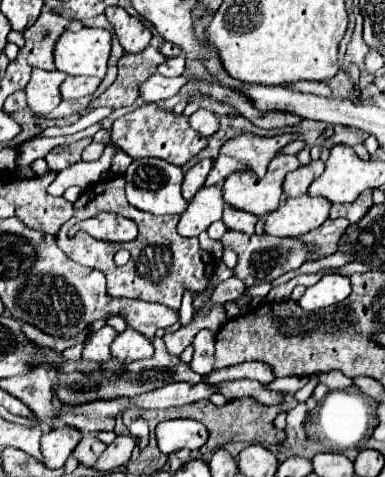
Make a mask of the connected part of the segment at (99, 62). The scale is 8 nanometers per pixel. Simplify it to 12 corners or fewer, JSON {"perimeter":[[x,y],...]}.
{"perimeter":[[66,30],[54,64],[68,76],[104,78],[110,32]]}

